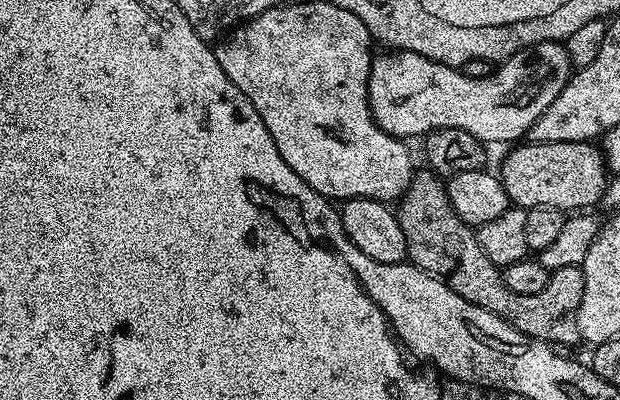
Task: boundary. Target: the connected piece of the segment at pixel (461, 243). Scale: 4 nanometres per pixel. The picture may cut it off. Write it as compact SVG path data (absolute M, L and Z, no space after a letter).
M416 173L411 179L409 188L397 202L397 217L401 224L401 232L405 232L407 258L411 265L419 267L432 276L451 274L451 278L449 277L451 289L456 290L466 302L493 312L498 318L508 322L513 328L517 328L517 332L521 332L525 336L539 338L543 342L554 344L559 348L567 348L563 346L578 343L580 336L577 328L577 308L581 308L581 296L585 292L582 269L577 266L566 266L556 270L537 296L517 296L517 292L512 292L505 284L500 267L495 266L493 260L489 260L489 256L485 256L485 252L481 252L481 244L477 240L475 230L467 226L465 220L461 220L461 216L457 216L447 195L444 179L434 173L426 173Z

